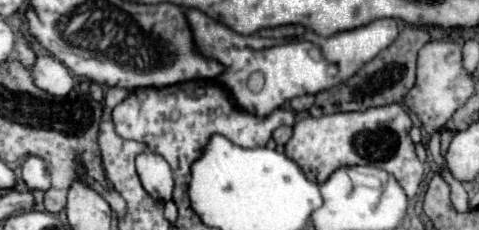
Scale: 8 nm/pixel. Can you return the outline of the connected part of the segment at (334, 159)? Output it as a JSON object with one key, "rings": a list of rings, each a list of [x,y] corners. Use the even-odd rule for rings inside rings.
{"rings":[[[384,105],[360,113],[334,113],[318,119],[306,117],[294,123],[294,133],[286,143],[286,155],[296,161],[304,175],[314,183],[324,183],[336,169],[346,165],[372,165],[388,171],[398,179],[408,197],[414,197],[424,165],[418,161],[410,139],[412,119],[402,105]]]}

